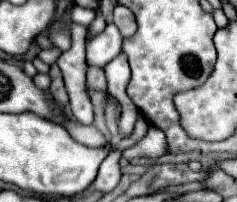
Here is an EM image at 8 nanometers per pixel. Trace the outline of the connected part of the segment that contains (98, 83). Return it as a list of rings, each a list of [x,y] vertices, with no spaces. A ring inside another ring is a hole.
[[[87,64],[87,88],[89,90],[107,90],[105,70]]]

